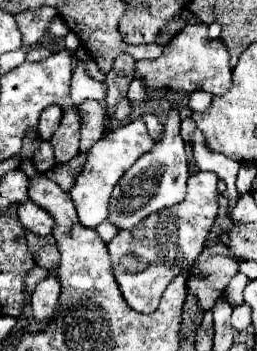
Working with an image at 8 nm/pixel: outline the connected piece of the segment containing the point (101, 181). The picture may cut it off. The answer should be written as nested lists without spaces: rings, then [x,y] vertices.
[[[141,118],[107,132],[95,146],[89,148],[87,162],[85,162],[81,173],[76,178],[74,187],[70,191],[79,222],[85,228],[95,228],[97,224],[101,224],[107,218],[109,198],[111,198],[113,186],[127,172],[127,168],[131,168],[133,162],[151,148],[153,148],[153,138],[149,136],[147,126]]]

